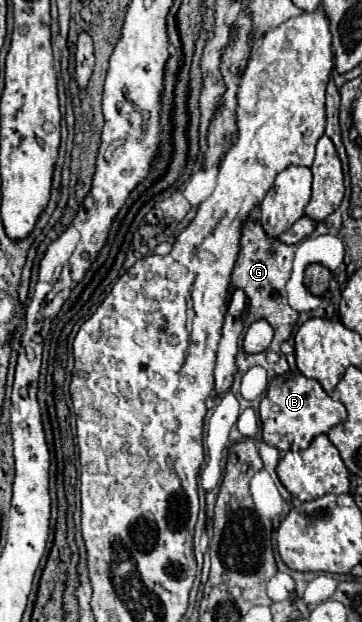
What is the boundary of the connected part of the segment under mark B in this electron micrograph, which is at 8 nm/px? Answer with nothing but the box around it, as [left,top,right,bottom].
[259,373,345,451]

